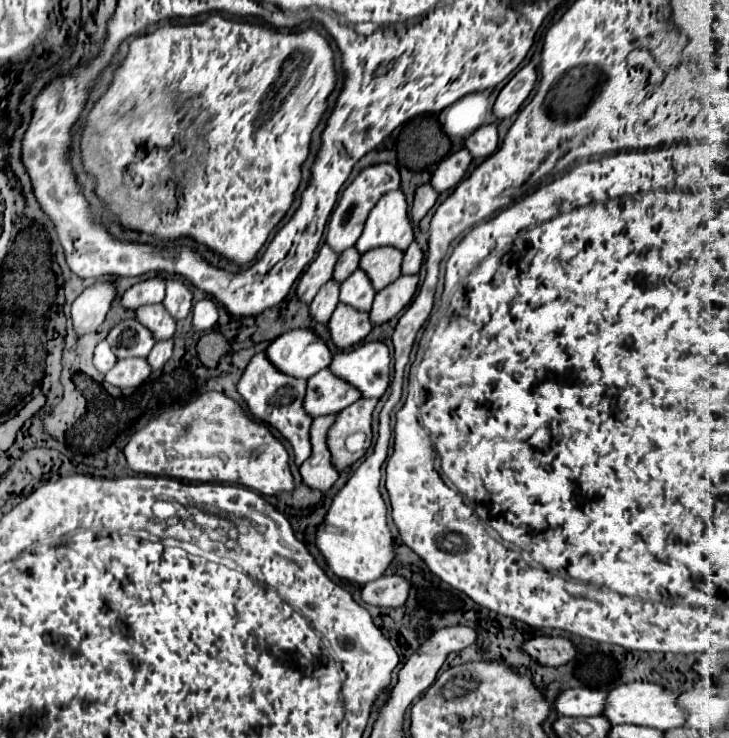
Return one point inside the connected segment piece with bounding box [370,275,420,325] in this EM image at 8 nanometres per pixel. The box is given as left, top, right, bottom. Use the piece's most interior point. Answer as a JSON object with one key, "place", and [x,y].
{"place":[392,299]}

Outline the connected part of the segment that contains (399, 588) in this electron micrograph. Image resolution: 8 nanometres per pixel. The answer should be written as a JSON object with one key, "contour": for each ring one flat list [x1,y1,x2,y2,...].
{"contour":[[390,575,380,577,372,583,366,583,362,589,362,599,370,605,382,605,382,607,400,607,406,603,408,593,412,589,410,579,402,575]]}

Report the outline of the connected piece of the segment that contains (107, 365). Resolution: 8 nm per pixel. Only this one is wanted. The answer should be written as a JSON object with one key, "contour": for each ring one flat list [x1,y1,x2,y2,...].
{"contour":[[100,341,96,345,96,351,94,351,94,365,100,373,106,373,112,369,112,365,116,363,116,353,112,351,112,347,108,345,108,341]]}

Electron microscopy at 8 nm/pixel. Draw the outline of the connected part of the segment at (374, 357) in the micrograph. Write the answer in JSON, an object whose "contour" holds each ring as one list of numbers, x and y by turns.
{"contour":[[384,341,360,343,334,355,330,369,360,387,362,397,382,397,392,381,392,357]]}

